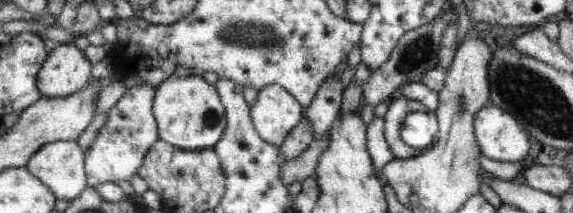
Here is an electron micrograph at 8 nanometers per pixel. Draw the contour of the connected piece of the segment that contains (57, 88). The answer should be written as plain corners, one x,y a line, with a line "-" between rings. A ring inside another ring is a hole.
68,42
50,52
38,76
43,97
68,97
92,81
92,63
80,47

